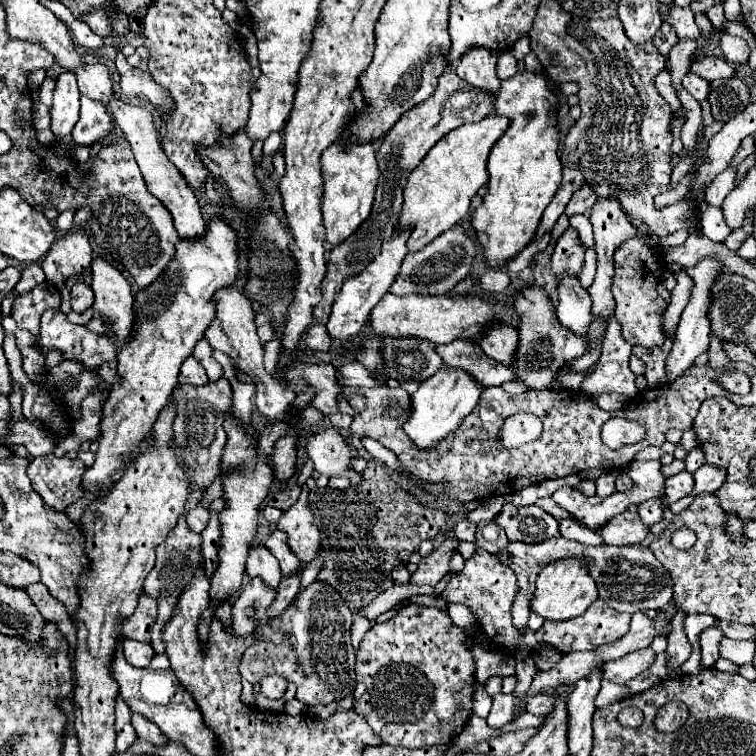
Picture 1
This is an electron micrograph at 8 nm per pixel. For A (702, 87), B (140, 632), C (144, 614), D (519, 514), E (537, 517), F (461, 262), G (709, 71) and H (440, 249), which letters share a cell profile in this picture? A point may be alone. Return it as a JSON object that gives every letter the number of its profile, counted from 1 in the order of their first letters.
{"A":1,"B":2,"C":2,"D":3,"E":3,"F":4,"G":5,"H":4}

